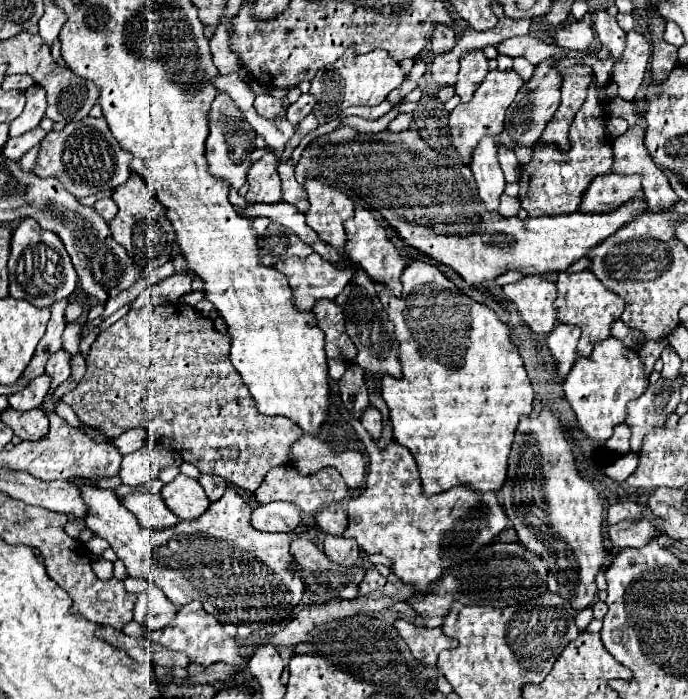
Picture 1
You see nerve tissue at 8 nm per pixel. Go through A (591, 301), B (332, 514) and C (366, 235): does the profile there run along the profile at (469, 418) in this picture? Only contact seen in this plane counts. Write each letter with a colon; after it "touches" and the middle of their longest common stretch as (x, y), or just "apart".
A: apart
B: apart
C: touches (390, 291)

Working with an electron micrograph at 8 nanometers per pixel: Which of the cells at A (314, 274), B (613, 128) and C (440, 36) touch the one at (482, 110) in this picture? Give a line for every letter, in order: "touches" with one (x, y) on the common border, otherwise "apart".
A: apart
B: apart
C: apart

